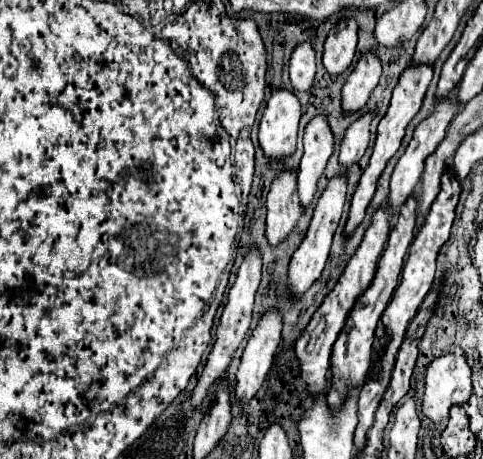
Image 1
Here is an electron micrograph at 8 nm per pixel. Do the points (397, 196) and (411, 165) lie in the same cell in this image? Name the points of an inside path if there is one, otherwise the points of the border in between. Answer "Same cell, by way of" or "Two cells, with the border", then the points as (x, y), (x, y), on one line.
Same cell, by way of (400, 188)

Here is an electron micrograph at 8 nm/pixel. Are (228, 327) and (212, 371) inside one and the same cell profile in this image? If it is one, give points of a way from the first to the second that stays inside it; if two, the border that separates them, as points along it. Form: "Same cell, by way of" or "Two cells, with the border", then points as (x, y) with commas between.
Same cell, by way of (218, 349)

